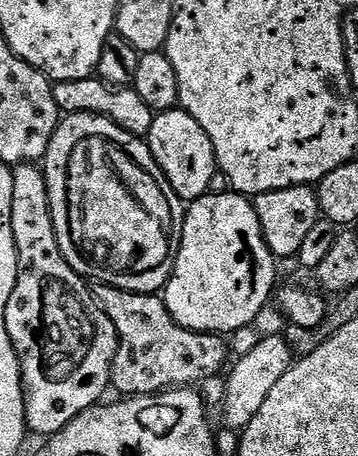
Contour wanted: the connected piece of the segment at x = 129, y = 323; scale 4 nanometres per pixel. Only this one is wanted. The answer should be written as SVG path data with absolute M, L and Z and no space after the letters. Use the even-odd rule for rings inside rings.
M100 284L95 287L94 297L106 316L110 316L116 329L116 339L120 341L112 361L110 383L111 389L120 393L117 395L139 396L192 388L197 385L195 382L204 382L214 377L220 369L225 369L230 355L229 343L218 334L203 334L182 328L182 324L170 316L159 293L131 294L128 290Z

